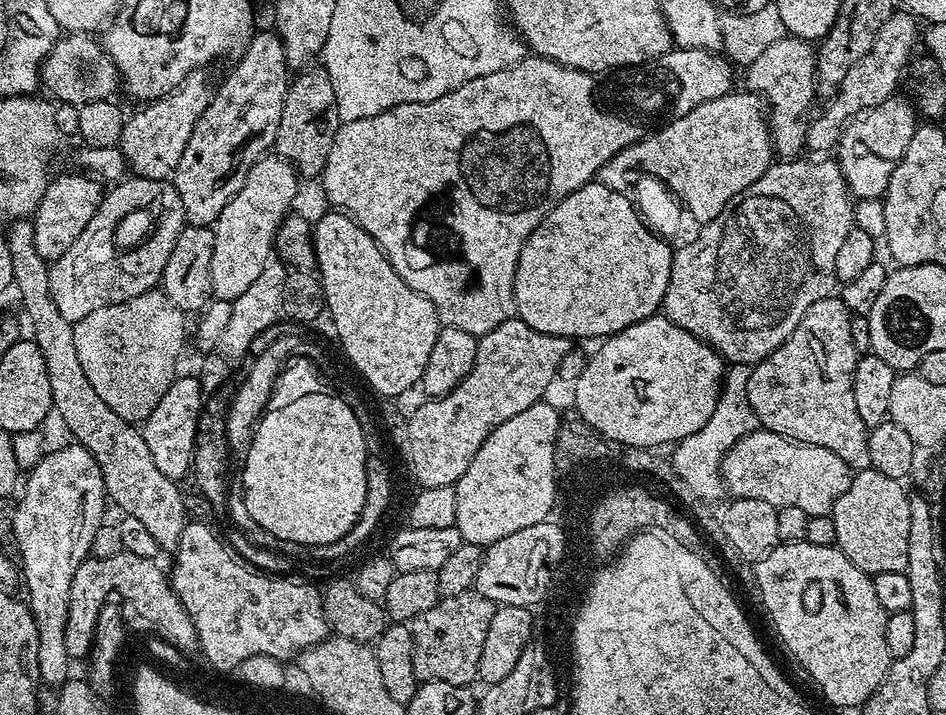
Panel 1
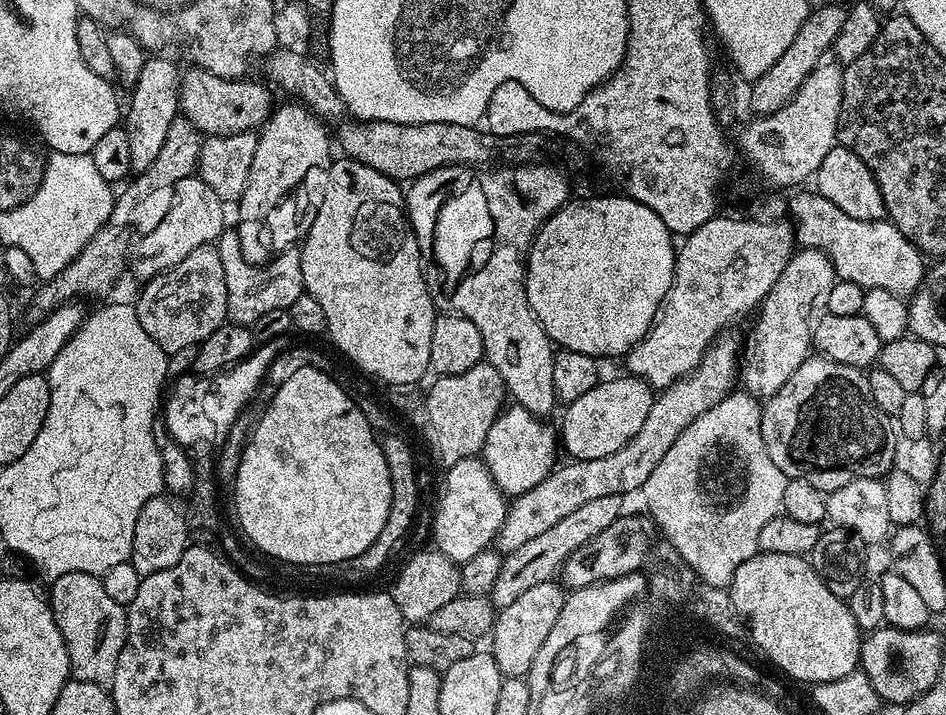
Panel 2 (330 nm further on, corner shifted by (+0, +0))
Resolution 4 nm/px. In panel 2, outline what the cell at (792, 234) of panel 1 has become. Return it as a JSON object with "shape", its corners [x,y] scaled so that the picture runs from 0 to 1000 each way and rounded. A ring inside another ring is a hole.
{"shape":[[[774,467],[758,470],[734,519],[712,533],[690,558],[687,579],[683,579],[683,590],[679,590],[679,601],[674,601],[674,607],[670,607],[670,613],[666,613],[658,629],[649,629],[649,635],[641,635],[641,641],[593,648],[573,674],[569,674],[564,685],[556,685],[556,691],[544,695],[538,703],[531,741],[524,748],[523,771],[536,775],[548,769],[548,764],[569,752],[569,747],[581,741],[581,736],[587,736],[593,724],[599,724],[606,713],[611,713],[611,708],[628,697],[660,697],[663,688],[675,690],[683,669],[691,663],[691,652],[696,652],[704,629],[712,624],[717,607],[721,607],[721,601],[725,601],[734,585],[742,585],[746,573],[759,568],[759,562],[763,562],[779,541],[783,502],[780,476],[778,481]]]}

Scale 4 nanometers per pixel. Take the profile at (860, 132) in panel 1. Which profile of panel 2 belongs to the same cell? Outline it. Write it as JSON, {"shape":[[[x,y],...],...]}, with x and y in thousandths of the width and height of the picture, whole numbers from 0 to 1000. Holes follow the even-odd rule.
{"shape":[[[846,347],[838,351],[835,366],[831,366],[831,378],[822,383],[822,394],[810,411],[798,443],[799,455],[791,464],[791,477],[784,481],[784,502],[780,516],[780,531],[785,547],[794,548],[800,557],[811,557],[818,552],[827,543],[829,536],[848,512],[848,506],[854,502],[859,491],[858,474],[860,473],[860,456],[869,450],[869,445],[875,436],[877,422],[877,406],[883,400],[886,387],[874,355],[866,347]]]}

